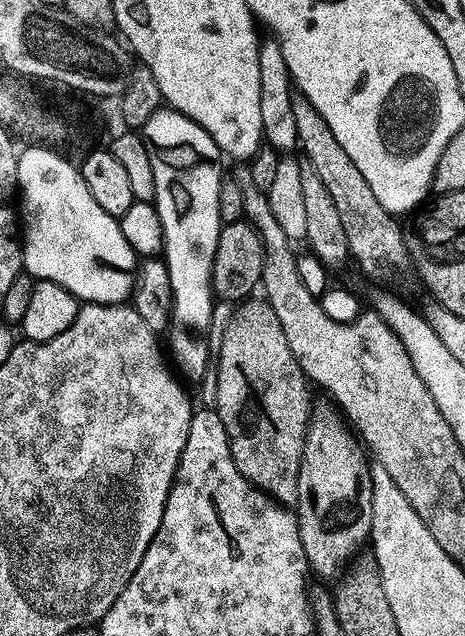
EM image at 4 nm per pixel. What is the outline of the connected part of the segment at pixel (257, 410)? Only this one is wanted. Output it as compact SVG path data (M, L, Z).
M264 298L242 302L220 335L221 344L215 347L215 410L227 429L231 457L258 491L282 505L296 504L300 459L311 420L310 384L287 345L275 309Z

